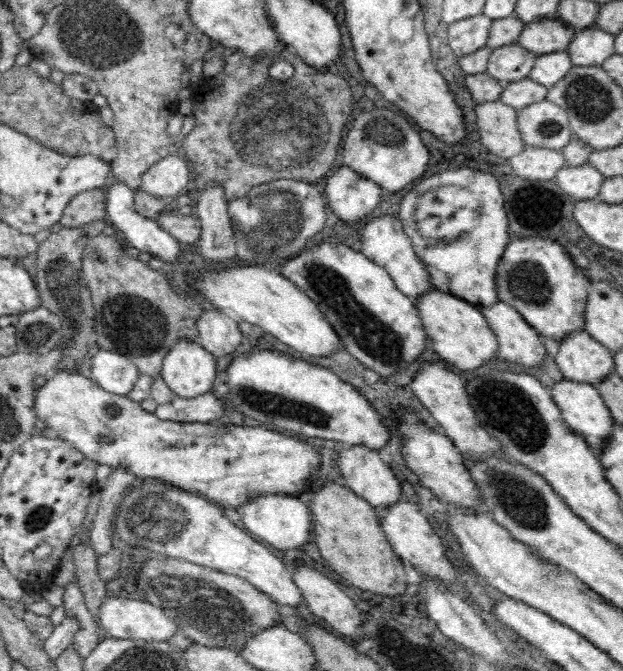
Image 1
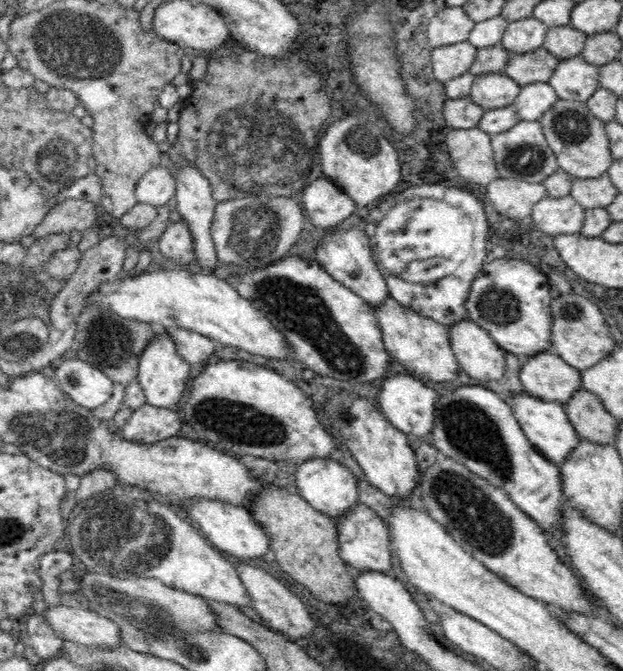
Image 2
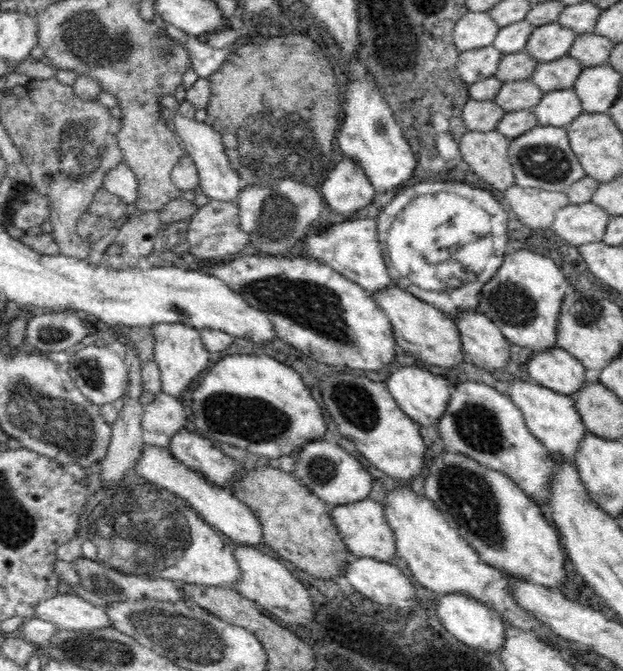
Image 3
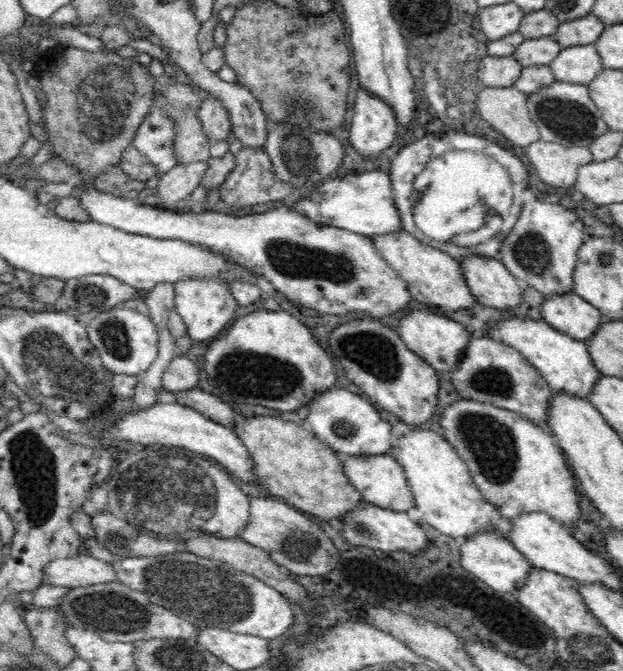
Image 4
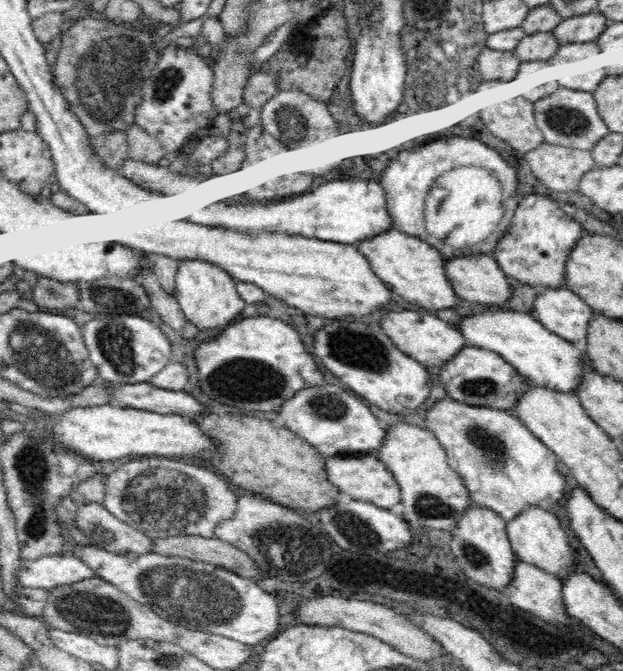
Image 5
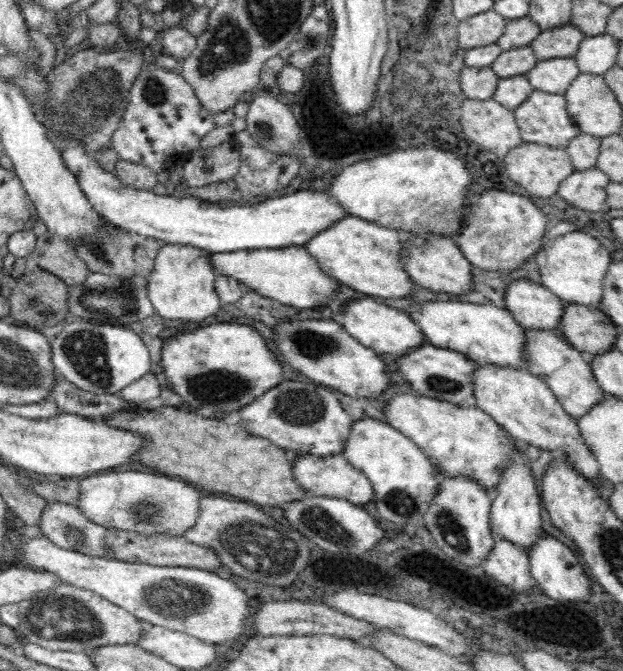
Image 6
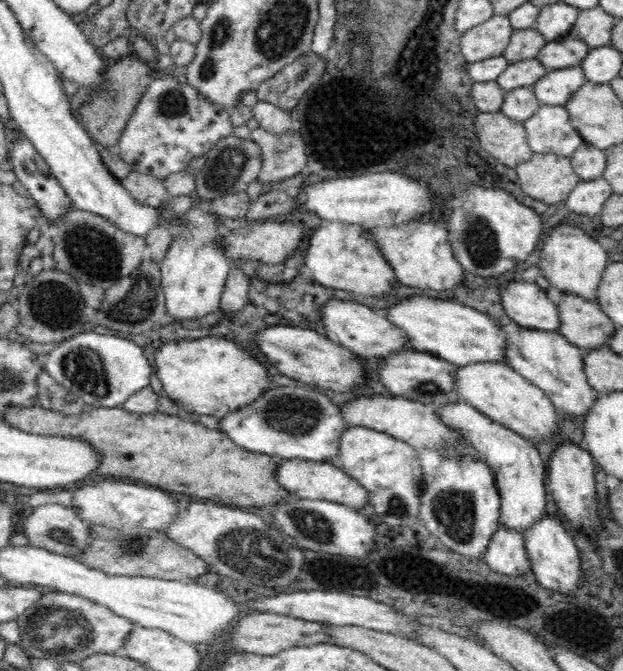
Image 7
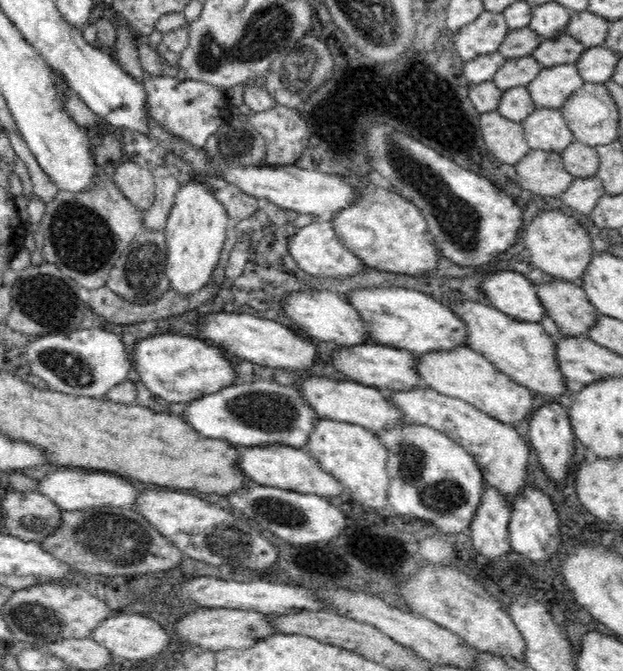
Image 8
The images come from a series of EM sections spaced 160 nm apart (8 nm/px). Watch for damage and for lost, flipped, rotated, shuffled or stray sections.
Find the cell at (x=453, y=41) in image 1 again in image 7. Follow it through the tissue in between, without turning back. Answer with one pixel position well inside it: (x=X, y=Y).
(x=489, y=41)

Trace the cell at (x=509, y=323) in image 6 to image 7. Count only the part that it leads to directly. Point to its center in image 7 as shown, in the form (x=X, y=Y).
(x=445, y=329)

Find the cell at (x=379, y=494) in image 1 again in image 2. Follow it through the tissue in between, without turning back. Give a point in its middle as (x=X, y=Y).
(x=331, y=489)

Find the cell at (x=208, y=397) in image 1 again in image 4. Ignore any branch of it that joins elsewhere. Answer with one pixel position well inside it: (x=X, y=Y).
(x=182, y=375)

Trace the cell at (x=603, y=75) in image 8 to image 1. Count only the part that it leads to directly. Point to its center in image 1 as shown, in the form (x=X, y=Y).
(x=591, y=47)

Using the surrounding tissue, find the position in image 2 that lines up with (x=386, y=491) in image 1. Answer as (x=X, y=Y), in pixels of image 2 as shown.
(x=356, y=516)

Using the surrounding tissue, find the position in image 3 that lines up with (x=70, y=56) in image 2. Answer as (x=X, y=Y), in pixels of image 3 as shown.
(x=93, y=53)

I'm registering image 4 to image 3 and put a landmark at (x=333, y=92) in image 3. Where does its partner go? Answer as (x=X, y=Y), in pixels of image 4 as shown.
(x=352, y=53)

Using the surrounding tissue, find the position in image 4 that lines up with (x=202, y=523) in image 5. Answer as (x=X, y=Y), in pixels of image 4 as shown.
(x=200, y=513)

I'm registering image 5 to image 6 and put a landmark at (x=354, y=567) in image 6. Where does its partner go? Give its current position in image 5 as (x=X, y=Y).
(x=366, y=560)

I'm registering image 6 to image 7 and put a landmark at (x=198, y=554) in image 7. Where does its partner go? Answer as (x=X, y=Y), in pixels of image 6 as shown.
(x=189, y=540)

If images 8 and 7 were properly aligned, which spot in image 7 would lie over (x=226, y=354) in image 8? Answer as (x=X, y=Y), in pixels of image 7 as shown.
(x=234, y=358)

